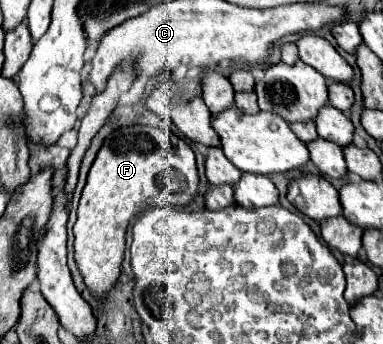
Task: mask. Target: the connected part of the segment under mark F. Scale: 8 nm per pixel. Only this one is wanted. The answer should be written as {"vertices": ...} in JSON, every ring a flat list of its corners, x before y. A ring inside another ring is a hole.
{"vertices":[[130,125,110,133,90,167,74,225,74,257,90,291,104,295,116,283,116,277,120,277,126,227,140,211,160,205,184,207,192,201,196,189,198,171,194,151,170,129]]}

